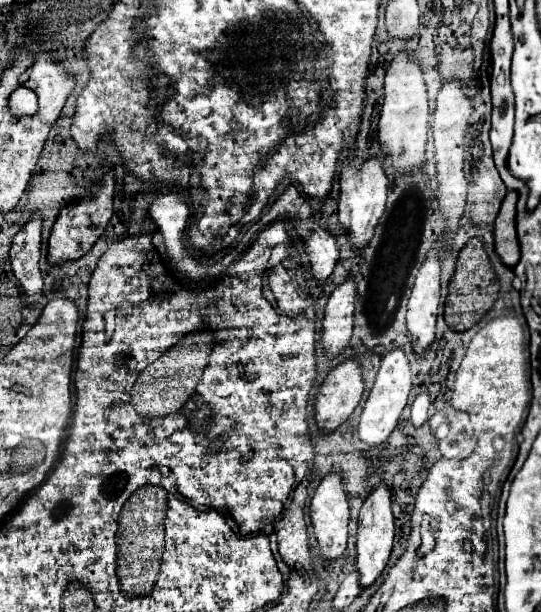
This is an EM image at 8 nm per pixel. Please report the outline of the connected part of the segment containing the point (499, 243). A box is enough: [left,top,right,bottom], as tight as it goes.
[493,192,521,266]

